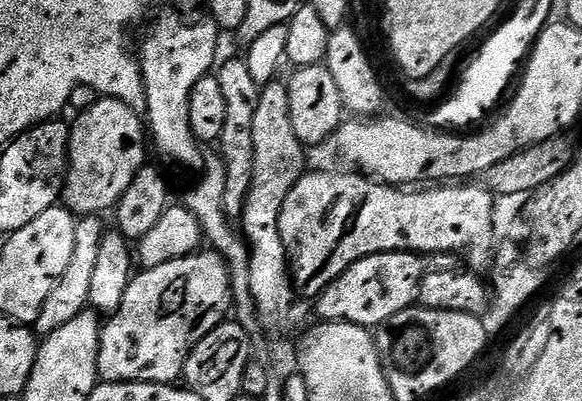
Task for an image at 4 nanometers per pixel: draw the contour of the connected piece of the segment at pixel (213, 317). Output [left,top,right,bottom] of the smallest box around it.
[97,252,231,384]

